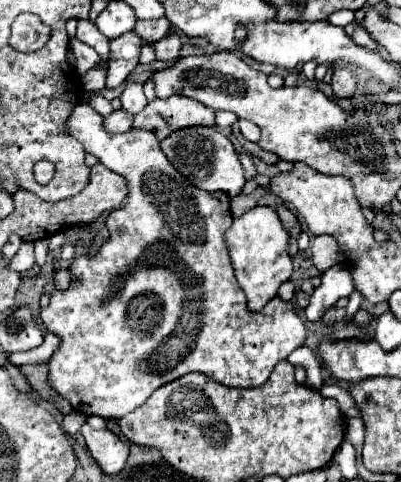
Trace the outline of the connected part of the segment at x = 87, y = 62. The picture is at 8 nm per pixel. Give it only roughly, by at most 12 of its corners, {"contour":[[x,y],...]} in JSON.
{"contour":[[69,41],[75,55],[77,71],[93,69],[101,61],[95,49],[79,43]]}

